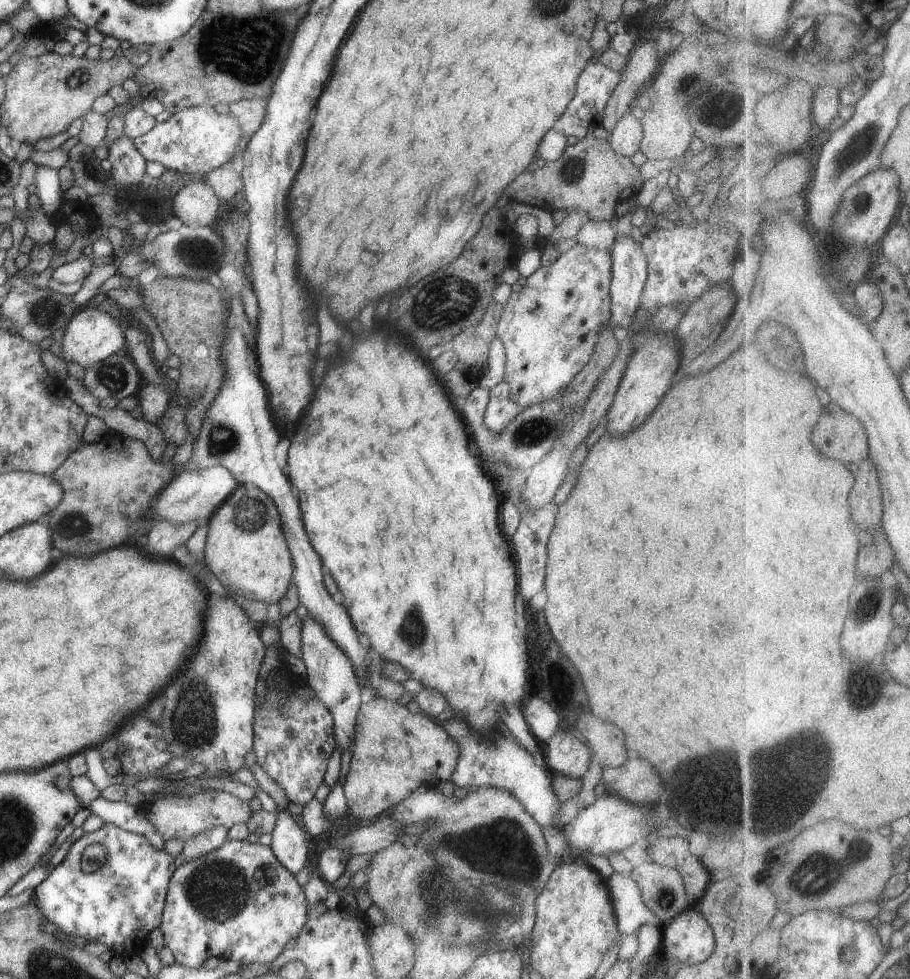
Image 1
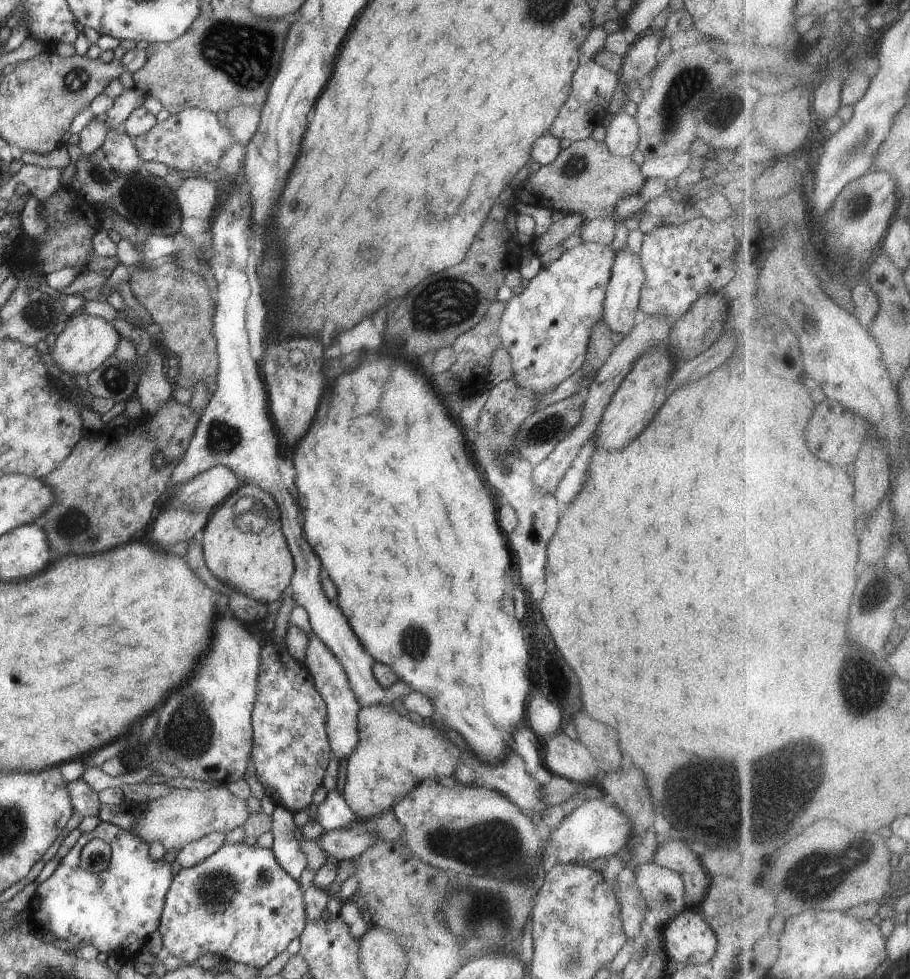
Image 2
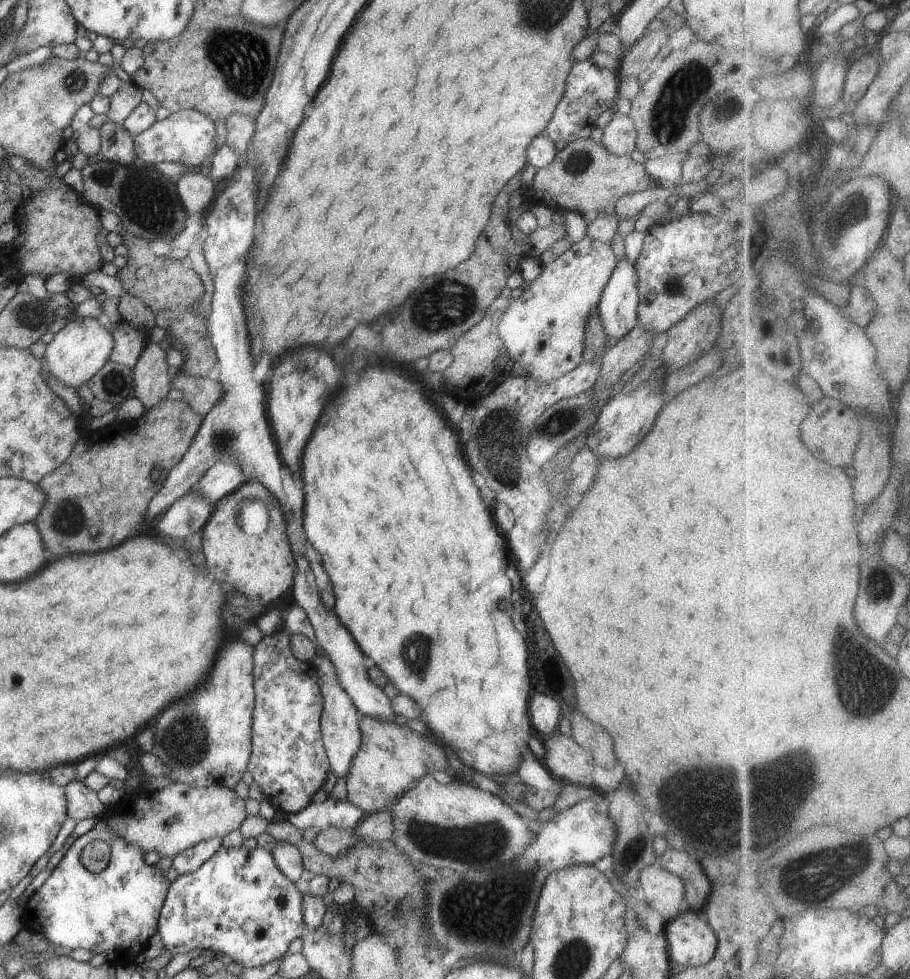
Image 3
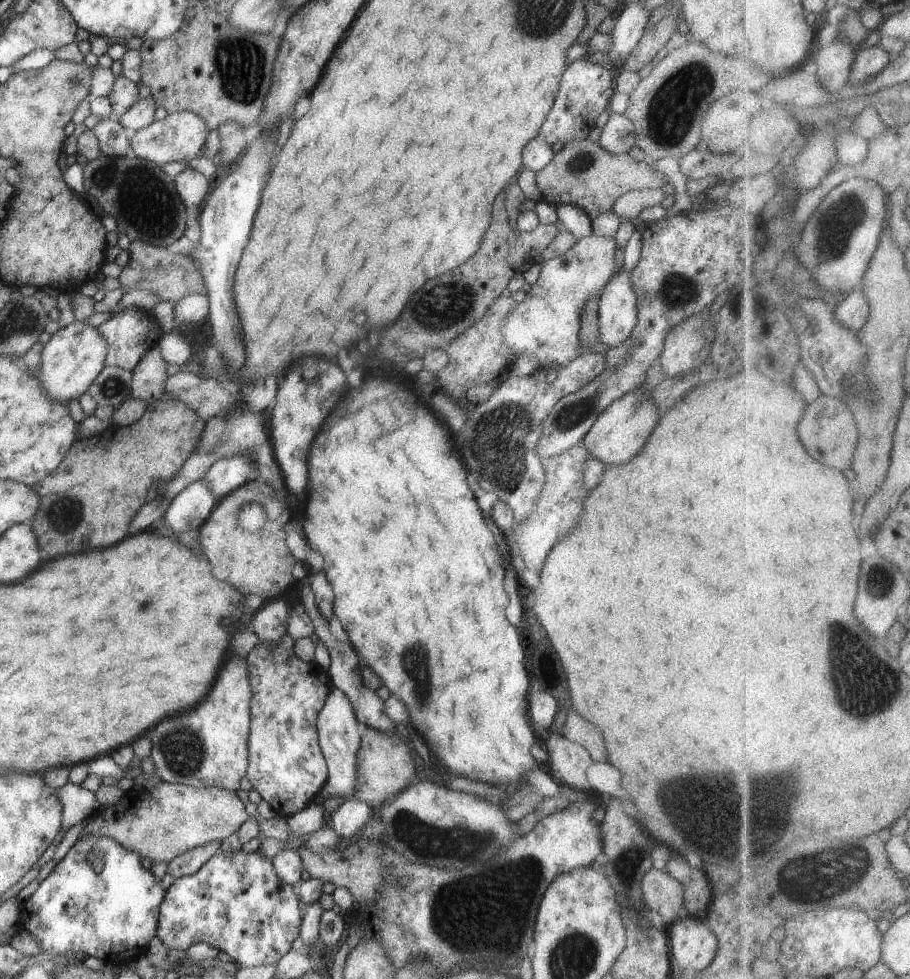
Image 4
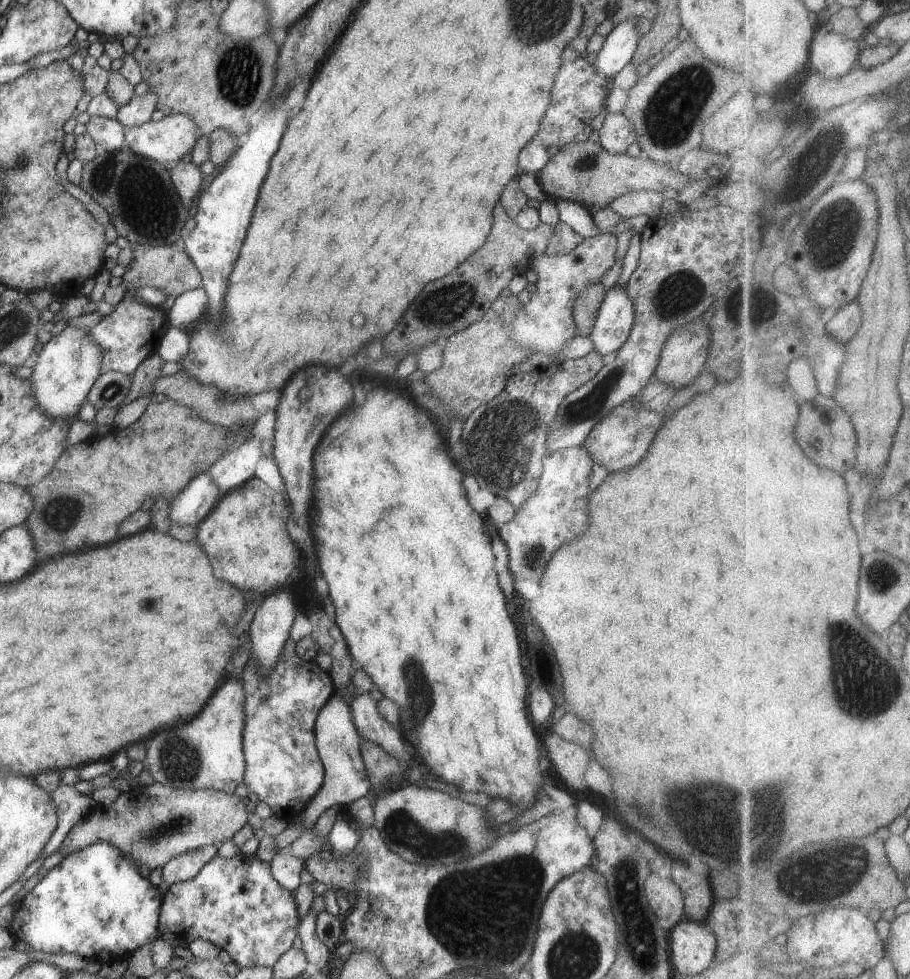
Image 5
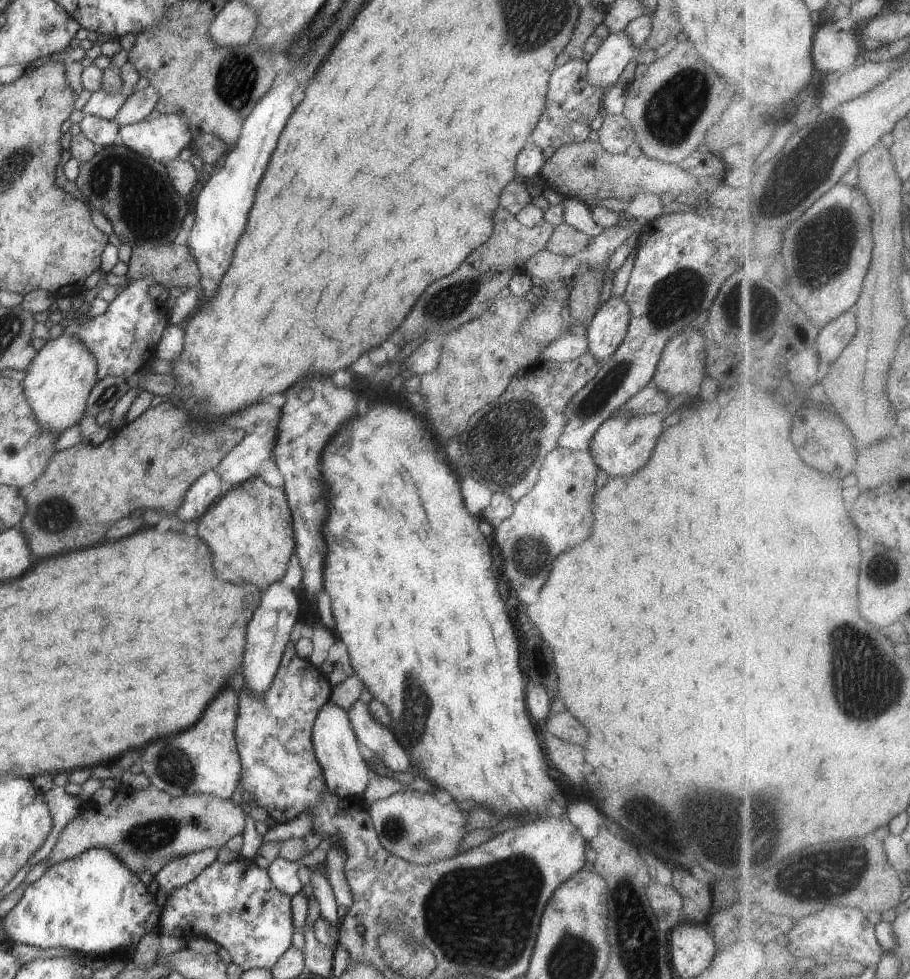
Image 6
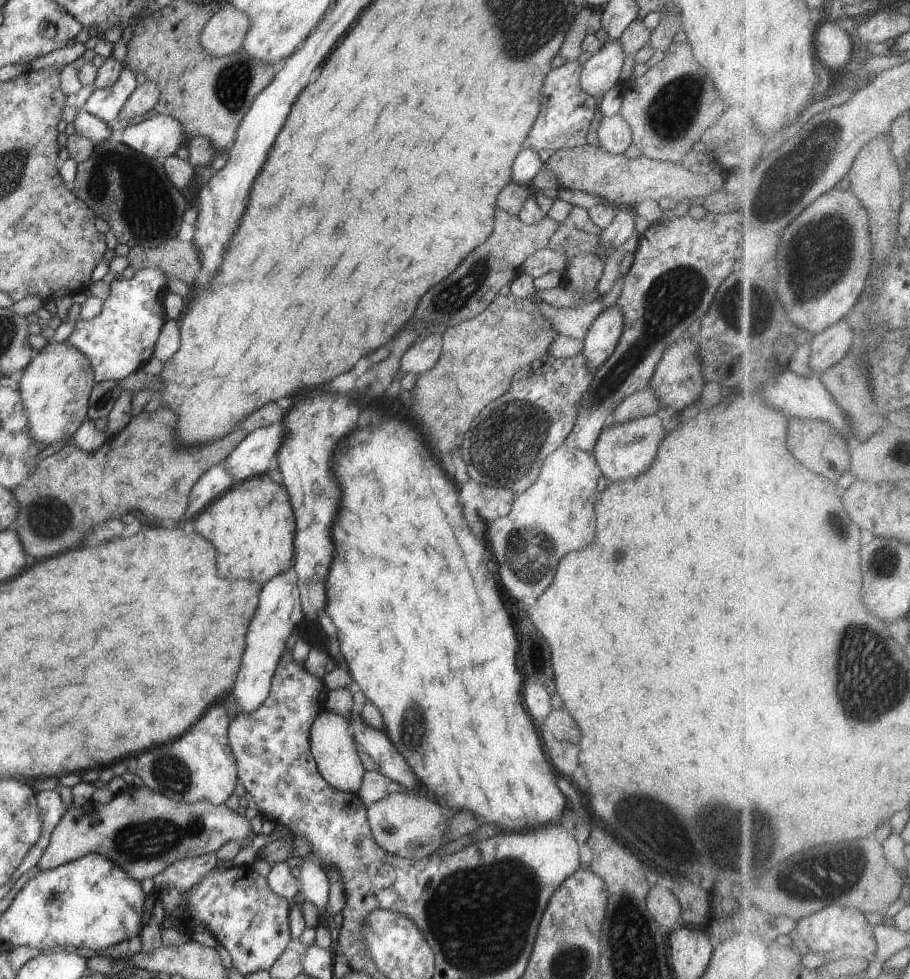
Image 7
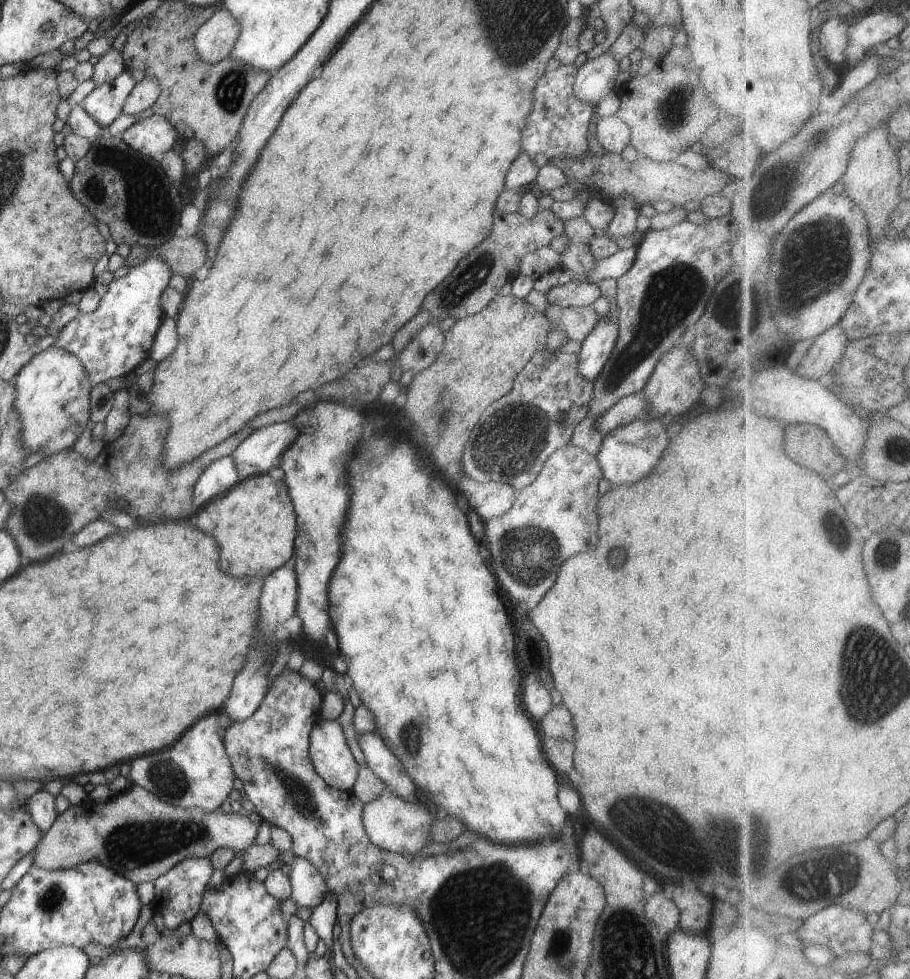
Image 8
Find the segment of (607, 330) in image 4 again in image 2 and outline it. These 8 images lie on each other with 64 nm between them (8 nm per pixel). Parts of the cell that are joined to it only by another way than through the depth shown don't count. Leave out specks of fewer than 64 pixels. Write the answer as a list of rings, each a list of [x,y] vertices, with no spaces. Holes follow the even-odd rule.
[[[624,245],[622,250],[614,251],[611,277],[607,286],[603,308],[603,320],[613,333],[620,332],[620,334],[625,335],[637,324],[641,316],[639,314],[639,302],[645,278],[645,270],[639,253],[632,252],[632,249],[626,245]]]

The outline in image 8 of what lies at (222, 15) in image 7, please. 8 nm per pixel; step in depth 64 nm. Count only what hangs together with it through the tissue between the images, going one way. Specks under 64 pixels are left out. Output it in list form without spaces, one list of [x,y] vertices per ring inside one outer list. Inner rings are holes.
[[[222,8],[196,30],[194,48],[204,64],[216,64],[230,55],[238,34],[240,24]]]

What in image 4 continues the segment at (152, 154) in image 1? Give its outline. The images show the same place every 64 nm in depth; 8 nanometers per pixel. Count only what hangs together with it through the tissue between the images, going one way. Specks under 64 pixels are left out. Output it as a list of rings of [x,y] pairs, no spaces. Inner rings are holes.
[[[194,112],[170,113],[164,120],[156,120],[150,126],[130,133],[130,154],[162,167],[172,161],[191,161],[199,158],[211,130]]]

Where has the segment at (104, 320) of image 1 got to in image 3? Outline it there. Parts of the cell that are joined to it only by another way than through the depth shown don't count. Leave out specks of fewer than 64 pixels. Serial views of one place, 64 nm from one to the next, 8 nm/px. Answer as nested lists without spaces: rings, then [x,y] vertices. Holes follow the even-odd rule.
[[[75,316],[62,330],[54,334],[54,338],[46,347],[43,357],[45,369],[68,388],[76,392],[82,384],[98,374],[100,368],[108,361],[108,356],[114,348],[114,338],[110,330],[106,330],[105,321],[92,317],[82,320]]]

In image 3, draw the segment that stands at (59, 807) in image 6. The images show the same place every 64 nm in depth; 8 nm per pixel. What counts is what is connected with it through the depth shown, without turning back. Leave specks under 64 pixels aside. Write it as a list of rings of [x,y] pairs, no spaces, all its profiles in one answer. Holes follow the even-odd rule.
[[[76,780],[63,786],[66,796],[66,816],[79,822],[83,819],[101,819],[105,806],[100,802],[98,793],[86,786],[84,781]]]

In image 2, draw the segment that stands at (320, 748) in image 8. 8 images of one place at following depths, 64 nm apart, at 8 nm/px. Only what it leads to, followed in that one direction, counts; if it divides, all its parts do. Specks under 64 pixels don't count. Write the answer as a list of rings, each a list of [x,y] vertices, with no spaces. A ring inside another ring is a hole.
[[[313,631],[308,637],[304,665],[311,674],[310,678],[313,680],[315,689],[324,699],[327,708],[327,735],[331,751],[333,752],[333,756],[335,755],[339,759],[339,763],[341,763],[344,758],[348,758],[353,753],[358,744],[357,716],[362,706],[358,702],[356,693],[350,686],[342,663]]]

